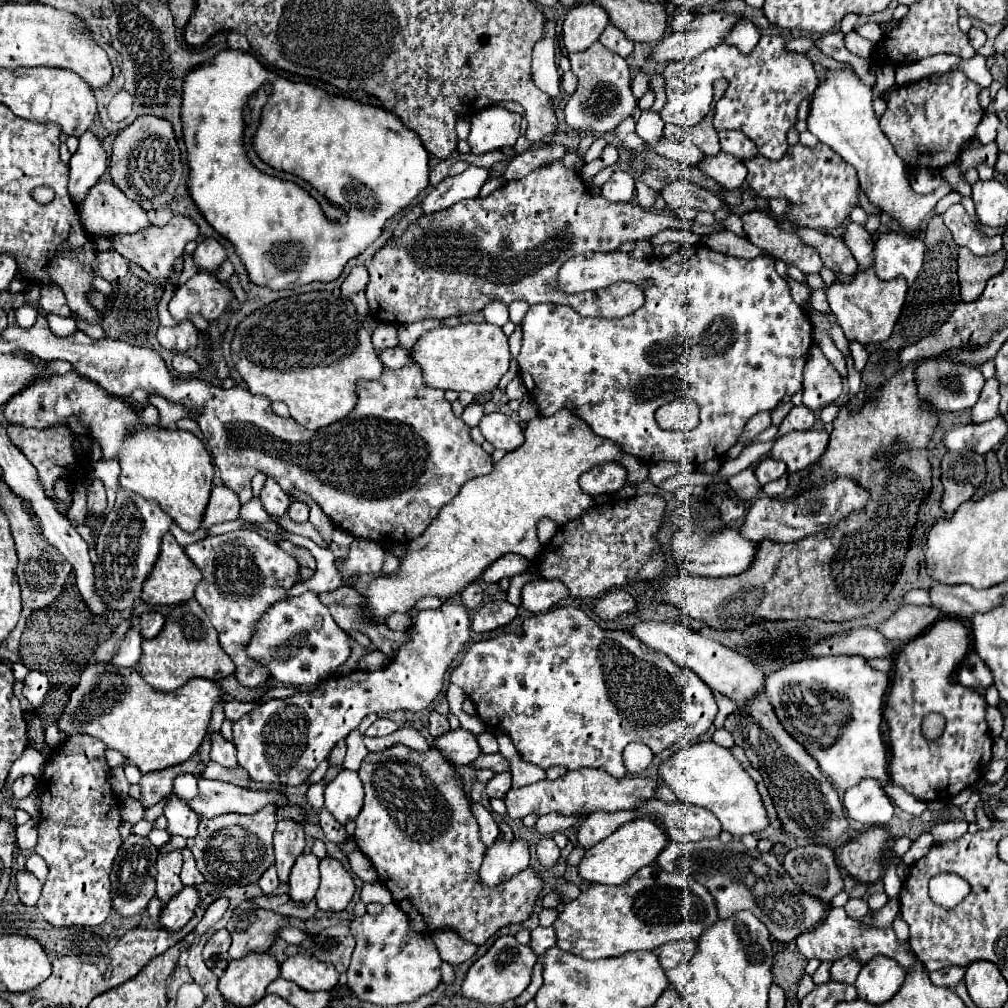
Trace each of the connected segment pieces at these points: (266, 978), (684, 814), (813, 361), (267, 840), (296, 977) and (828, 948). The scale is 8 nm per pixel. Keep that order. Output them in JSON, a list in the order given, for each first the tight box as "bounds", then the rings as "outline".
[{"bounds":[219,954,279,1006],"outline":[[[247,954],[237,960],[229,960],[225,974],[219,978],[219,990],[223,992],[225,1000],[235,1006],[251,1006],[265,996],[265,988],[279,976],[279,964],[271,954]]]},{"bounds":[639,800,721,842],"outline":[[[649,800],[639,806],[639,810],[659,816],[667,828],[669,838],[677,842],[697,842],[705,838],[715,838],[721,832],[717,816],[711,810],[699,808],[695,804],[665,804],[663,800]]]},{"bounds":[803,346,843,412],"outline":[[[819,346],[809,350],[803,384],[803,404],[813,412],[833,404],[843,394],[843,378]]]},{"bounds":[187,806,277,886],"outline":[[[265,806],[255,814],[223,814],[215,818],[201,818],[199,836],[187,840],[187,848],[195,854],[197,868],[209,884],[247,886],[273,864],[273,832],[277,826],[277,808]]]},{"bounds":[281,954,339,992],"outline":[[[297,954],[281,964],[281,978],[295,982],[307,992],[319,992],[331,990],[339,980],[339,972],[331,962],[319,962],[311,954]]]},{"bounds":[795,908,917,972],"outline":[[[831,908],[827,912],[825,920],[817,928],[813,928],[811,932],[801,934],[795,942],[797,942],[799,952],[805,958],[809,958],[809,960],[811,958],[817,958],[821,962],[835,962],[839,958],[851,956],[857,962],[867,964],[875,956],[889,956],[889,958],[897,960],[905,972],[911,972],[911,968],[915,966],[915,960],[917,960],[915,952],[909,946],[909,940],[907,942],[899,942],[897,934],[895,934],[895,930],[891,926],[887,926],[887,928],[871,928],[871,926],[865,926],[859,920],[849,918],[847,912],[845,912],[845,908]]]}]

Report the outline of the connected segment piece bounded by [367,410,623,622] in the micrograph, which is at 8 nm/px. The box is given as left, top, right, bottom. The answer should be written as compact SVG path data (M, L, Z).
M563 410L555 416L537 416L525 428L525 444L515 452L503 456L501 462L495 464L495 470L485 476L477 476L469 480L461 492L443 508L441 516L415 540L409 542L407 554L401 562L401 572L397 576L385 576L371 582L367 590L367 614L371 618L385 622L391 612L411 612L415 602L427 594L433 594L441 600L451 600L457 592L461 592L469 582L477 580L477 576L493 564L503 554L515 552L525 556L527 560L535 560L539 552L537 540L537 520L551 518L557 524L565 524L567 520L575 520L581 516L593 502L587 502L585 492L579 488L579 474L589 468L605 462L617 462L623 450L611 440L603 440L591 432L575 414Z

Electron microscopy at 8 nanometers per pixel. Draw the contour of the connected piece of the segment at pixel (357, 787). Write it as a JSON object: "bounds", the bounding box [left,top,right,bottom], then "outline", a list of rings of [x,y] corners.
{"bounds":[325,770,363,824],"outline":[[[343,770],[325,788],[325,806],[339,824],[355,820],[363,808],[363,784],[353,770]]]}

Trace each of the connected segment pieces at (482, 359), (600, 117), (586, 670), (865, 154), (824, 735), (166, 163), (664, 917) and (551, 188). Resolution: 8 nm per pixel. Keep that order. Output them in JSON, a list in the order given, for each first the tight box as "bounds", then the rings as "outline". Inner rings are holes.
[{"bounds":[409,324,509,394],"outline":[[[459,324],[453,328],[441,326],[425,332],[409,350],[413,362],[423,372],[423,382],[431,388],[485,394],[493,392],[501,376],[509,370],[509,344],[503,330],[495,324]]]},{"bounds":[565,42,637,136],"outline":[[[595,42],[583,52],[569,54],[569,60],[571,60],[571,72],[579,78],[579,86],[565,106],[567,124],[573,130],[597,136],[615,130],[617,124],[625,116],[631,116],[637,106],[637,100],[633,98],[629,86],[629,68],[625,58],[621,58],[615,52],[609,52],[601,42]]]},{"bounds":[451,606,719,778],"outline":[[[571,606],[553,608],[525,620],[525,632],[521,636],[505,632],[471,644],[459,666],[451,672],[451,682],[461,686],[475,702],[477,714],[487,726],[511,738],[525,762],[543,770],[557,764],[567,770],[591,766],[615,778],[627,774],[623,764],[627,744],[643,742],[659,754],[679,740],[697,740],[713,726],[719,710],[711,688],[695,672],[679,668],[665,654],[647,648],[627,632],[601,630],[585,612]],[[647,662],[653,662],[667,678],[645,674],[641,666]]]},{"bounds":[807,68,953,234],"outline":[[[827,68],[825,80],[817,84],[811,96],[807,130],[815,134],[823,144],[831,146],[845,162],[849,162],[857,170],[865,196],[873,204],[883,208],[889,216],[893,216],[893,220],[899,222],[907,234],[921,232],[919,230],[921,220],[925,220],[927,214],[935,208],[935,204],[953,190],[951,184],[945,178],[941,178],[941,182],[945,182],[945,188],[937,188],[927,196],[913,192],[905,176],[903,160],[897,156],[895,148],[879,128],[879,118],[875,116],[873,110],[871,88],[857,76],[853,68],[845,70]]]},{"bounds":[765,654,927,816],"outline":[[[853,654],[791,662],[767,676],[765,694],[775,704],[775,712],[779,712],[779,720],[787,726],[787,732],[807,748],[839,790],[845,792],[861,780],[873,778],[903,812],[921,816],[927,810],[927,802],[907,794],[889,778],[889,750],[881,728],[887,690],[889,674],[871,668],[867,658]],[[831,706],[835,706],[835,714]],[[839,710],[843,712],[839,714]]]},{"bounds":[109,116,183,212],"outline":[[[141,116],[133,124],[123,128],[113,142],[109,172],[113,184],[127,198],[139,202],[145,212],[169,204],[183,176],[181,152],[171,124],[167,124],[167,120],[161,120],[157,116]]]},{"bounds":[553,864,719,960],"outline":[[[657,864],[645,866],[631,880],[623,886],[605,886],[593,884],[589,890],[583,890],[579,898],[565,904],[565,910],[557,916],[553,928],[557,932],[557,946],[565,952],[571,952],[581,958],[599,960],[599,958],[613,958],[623,956],[627,952],[637,950],[655,950],[661,944],[673,940],[699,940],[705,928],[719,920],[715,898],[709,894],[705,886],[691,880],[683,874],[669,874],[661,870]]]},{"bounds":[365,160,693,322],"outline":[[[561,160],[535,168],[527,178],[519,182],[509,182],[485,198],[463,200],[443,212],[423,214],[417,222],[409,224],[403,236],[391,238],[383,248],[379,248],[369,264],[369,282],[365,294],[369,300],[369,310],[373,318],[383,322],[417,322],[423,318],[449,318],[483,310],[489,302],[501,300],[511,304],[513,300],[535,302],[555,302],[567,304],[581,316],[603,316],[621,318],[643,304],[643,292],[629,282],[611,284],[605,290],[565,294],[557,290],[557,274],[569,256],[581,252],[613,252],[619,244],[637,238],[651,238],[665,228],[693,230],[693,220],[681,220],[669,212],[647,210],[637,204],[611,204],[603,198],[595,198],[587,192],[579,178],[579,172],[567,168]]]}]

